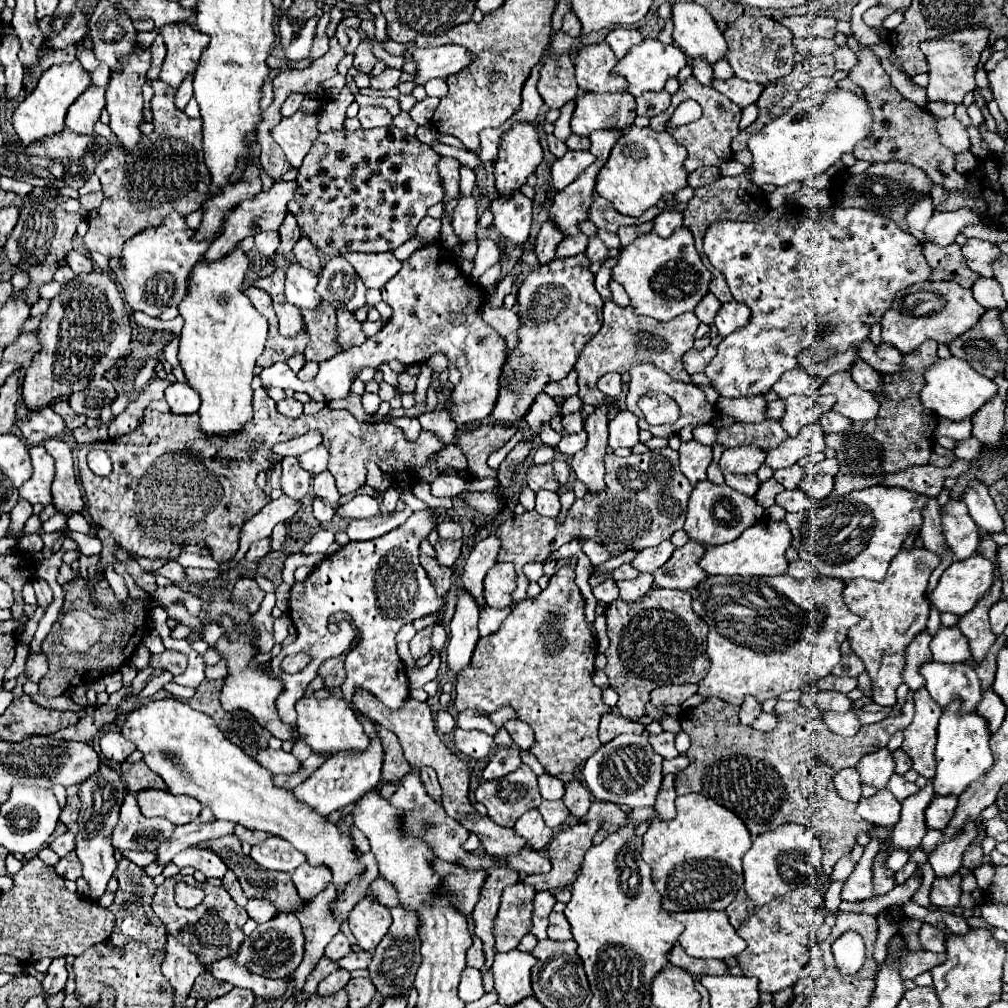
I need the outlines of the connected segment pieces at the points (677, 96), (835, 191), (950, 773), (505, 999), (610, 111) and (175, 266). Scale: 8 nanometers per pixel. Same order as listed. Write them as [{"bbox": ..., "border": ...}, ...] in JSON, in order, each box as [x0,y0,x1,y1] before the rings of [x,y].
[{"bbox":[650,77,742,171],"border":[[[690,77],[686,83],[680,85],[680,89],[672,95],[670,107],[668,107],[664,113],[660,113],[660,115],[656,115],[656,117],[650,119],[650,127],[652,127],[654,131],[664,131],[664,129],[666,129],[666,121],[670,119],[670,115],[674,113],[674,109],[676,109],[684,99],[696,99],[696,101],[700,103],[700,107],[702,107],[702,117],[700,117],[698,121],[688,123],[688,125],[682,125],[682,127],[676,127],[676,129],[670,129],[672,137],[674,137],[680,145],[684,145],[684,147],[688,149],[688,159],[686,159],[684,167],[686,167],[688,171],[694,171],[694,169],[704,167],[704,165],[716,165],[716,167],[720,167],[724,161],[730,161],[730,159],[732,159],[730,141],[740,133],[738,121],[740,121],[742,109],[740,109],[738,105],[734,105],[732,101],[724,99],[724,95],[718,93],[716,89],[704,87],[704,85],[702,85],[700,81],[696,81],[694,77]]]},{"bbox":[832,161,934,229],"border":[[[888,161],[888,163],[872,163],[864,173],[854,175],[850,171],[842,171],[836,177],[832,177],[832,197],[838,207],[860,207],[870,209],[874,213],[880,213],[888,219],[892,219],[900,229],[906,229],[904,215],[908,215],[908,209],[912,207],[912,201],[920,201],[930,195],[934,187],[934,181],[928,181],[924,171],[916,169],[914,165],[900,163],[900,161]]]},{"bbox":[932,701,994,795],"border":[[[954,701],[940,717],[938,725],[938,743],[936,743],[936,777],[932,779],[934,793],[936,795],[960,795],[970,783],[974,783],[978,777],[982,777],[986,771],[992,769],[994,759],[988,747],[990,733],[986,729],[986,721],[976,715],[960,715],[958,713],[958,701]]]},{"bbox":[492,949,536,1007],"border":[[[512,949],[508,953],[496,953],[492,973],[498,993],[498,1003],[512,1007],[532,993],[530,969],[536,965],[532,953]]]},{"bbox":[572,93,636,137],"border":[[[584,93],[576,97],[572,133],[588,137],[598,129],[626,131],[636,119],[630,93]]]},{"bbox":[116,213,208,317],"border":[[[172,213],[162,225],[142,231],[126,241],[120,257],[122,267],[116,271],[116,279],[124,289],[126,303],[132,309],[144,311],[150,317],[160,317],[166,307],[176,307],[184,299],[188,273],[208,249],[208,243],[190,241],[192,233],[194,231],[186,225],[184,217]]]}]

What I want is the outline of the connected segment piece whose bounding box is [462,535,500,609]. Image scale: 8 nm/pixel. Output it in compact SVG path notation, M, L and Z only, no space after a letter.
M490 535L488 539L480 541L466 565L464 565L464 575L462 575L462 583L464 583L464 589L468 589L468 593L472 593L472 597L476 597L476 605L480 605L480 609L484 607L484 577L486 577L486 571L496 563L496 555L498 555L498 549L500 549L500 541Z

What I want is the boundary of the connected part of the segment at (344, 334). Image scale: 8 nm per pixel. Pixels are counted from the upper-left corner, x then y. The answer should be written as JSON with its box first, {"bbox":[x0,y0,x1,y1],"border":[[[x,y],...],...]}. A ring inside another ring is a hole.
{"bbox":[336,309,366,349],"border":[[[336,309],[336,313],[338,313],[338,341],[342,349],[362,343],[366,337],[362,333],[362,323],[356,319],[356,315],[340,309]]]}

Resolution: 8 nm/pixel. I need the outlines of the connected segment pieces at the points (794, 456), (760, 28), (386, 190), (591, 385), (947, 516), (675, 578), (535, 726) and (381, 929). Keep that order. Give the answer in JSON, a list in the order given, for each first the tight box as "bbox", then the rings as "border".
[{"bbox":[766,423,826,469],"border":[[[810,423],[806,427],[800,429],[800,433],[796,437],[788,437],[780,447],[772,449],[766,453],[766,465],[776,469],[784,469],[794,465],[798,459],[816,453],[816,451],[824,451],[826,443],[824,443],[824,431],[820,423]]]},{"bbox":[724,17,796,85],"border":[[[740,17],[734,25],[724,31],[728,43],[728,63],[732,65],[736,77],[744,81],[754,81],[760,85],[772,83],[784,75],[788,75],[796,65],[796,49],[792,45],[792,33],[784,29],[774,19],[768,17]]]},{"bbox":[288,125,444,257],"border":[[[394,125],[320,133],[298,169],[300,175],[296,181],[300,187],[294,199],[288,203],[288,209],[298,219],[302,233],[306,233],[316,249],[326,257],[344,255],[350,251],[394,251],[416,235],[416,227],[420,219],[424,219],[426,211],[444,201],[444,187],[440,185],[440,173],[436,173],[436,161],[440,161],[440,157],[442,155],[430,145]]]},{"bbox":[576,299,700,405],"border":[[[606,299],[604,303],[604,319],[608,321],[624,321],[624,323],[606,323],[602,325],[602,329],[588,341],[588,345],[584,347],[584,351],[580,353],[578,361],[576,361],[576,373],[578,373],[578,397],[586,403],[586,405],[600,405],[608,399],[608,395],[604,395],[598,389],[598,379],[610,371],[616,373],[628,373],[628,369],[632,365],[640,365],[640,363],[650,363],[650,365],[658,365],[662,371],[666,371],[674,381],[682,381],[682,383],[692,383],[692,377],[686,373],[684,365],[682,365],[682,355],[686,351],[692,349],[694,343],[694,331],[698,329],[700,321],[694,313],[684,313],[680,317],[676,317],[674,321],[662,323],[656,321],[652,317],[640,317],[634,313],[632,305],[628,307],[620,307],[618,303],[614,303],[612,299]]]},{"bbox":[942,501,980,559],"border":[[[948,501],[948,505],[942,507],[942,525],[946,543],[954,551],[956,559],[968,559],[976,553],[980,531],[968,515],[964,501]]]},{"bbox":[654,541,704,591],"border":[[[688,541],[684,547],[678,547],[674,555],[660,569],[654,571],[654,583],[664,589],[682,589],[688,591],[696,587],[704,577],[700,569],[700,557],[704,557],[704,547],[696,541]]]},{"bbox":[454,567,610,775],"border":[[[562,567],[538,597],[520,601],[496,633],[480,637],[472,655],[472,665],[458,675],[454,709],[478,709],[484,713],[502,707],[516,709],[518,719],[532,727],[536,743],[540,743],[540,747],[532,747],[530,751],[538,757],[542,767],[550,775],[574,773],[602,745],[598,739],[598,721],[610,711],[610,707],[602,703],[602,689],[592,683],[594,651],[594,635],[584,619],[584,597],[574,583],[574,571]]]},{"bbox":[348,897,390,951],"border":[[[364,897],[360,903],[356,903],[352,913],[348,915],[350,931],[364,951],[372,951],[378,941],[382,941],[390,923],[390,909],[372,897]]]}]

